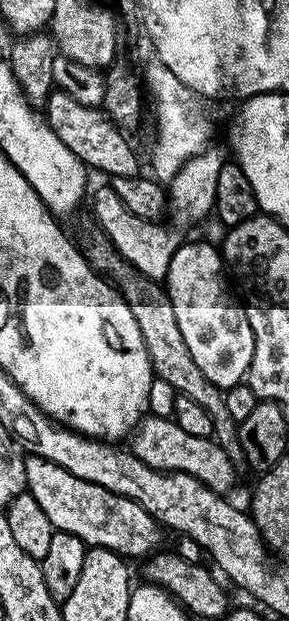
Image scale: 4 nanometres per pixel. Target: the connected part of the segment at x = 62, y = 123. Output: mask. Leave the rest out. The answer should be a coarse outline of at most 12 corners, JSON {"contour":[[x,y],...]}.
{"contour":[[53,90],[42,114],[89,169],[137,178],[127,134],[99,107]]}

